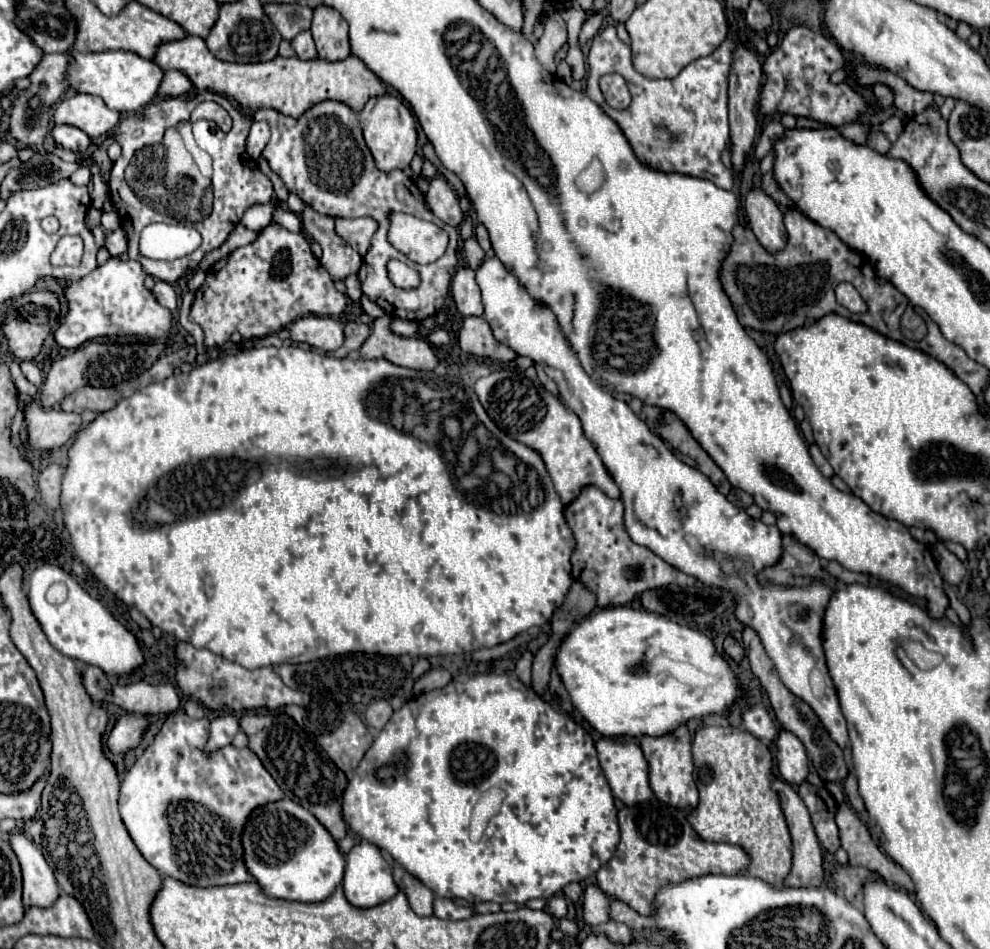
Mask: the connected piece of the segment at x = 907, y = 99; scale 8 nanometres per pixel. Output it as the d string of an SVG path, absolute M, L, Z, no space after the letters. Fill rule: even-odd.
M894 77L892 85L894 85L894 93L896 93L894 103L908 117L924 111L932 103L932 93L924 93L924 91L918 91L918 89L910 87L902 77Z

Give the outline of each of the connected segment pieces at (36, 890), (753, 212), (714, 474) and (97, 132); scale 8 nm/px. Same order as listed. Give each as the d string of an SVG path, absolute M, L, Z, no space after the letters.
M22 833L12 835L10 843L22 865L24 907L52 907L58 901L60 889L44 855Z
M754 189L748 193L744 209L748 215L750 229L754 231L760 245L770 253L782 251L786 247L788 235L782 221L782 213L776 203L760 189Z
M644 405L642 407L642 419L648 423L648 427L652 429L652 433L656 433L660 439L664 439L670 447L674 447L682 455L688 455L690 459L694 459L694 463L698 465L698 469L708 475L708 479L718 487L718 491L724 493L724 495L728 495L728 491L732 489L732 485L724 477L722 469L698 445L698 441L690 435L690 431L684 429L684 423L674 413L666 411L666 409L660 409L660 407Z
M74 93L72 97L64 97L54 111L56 125L74 125L88 133L92 141L114 131L118 121L118 111L108 109L100 97L86 93Z

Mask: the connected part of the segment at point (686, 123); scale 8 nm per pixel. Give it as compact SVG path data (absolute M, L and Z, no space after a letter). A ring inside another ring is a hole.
M610 25L610 27L602 29L592 41L592 47L588 53L588 81L586 81L588 87L586 87L586 93L590 95L590 99L594 99L598 105L602 105L602 109L620 125L630 147L634 149L636 157L644 165L648 165L656 171L678 171L684 175L710 179L714 185L718 185L722 189L732 189L734 173L730 169L726 169L722 159L720 159L722 151L732 147L730 145L730 125L728 125L728 97L726 97L732 49L734 49L734 43L730 39L726 39L714 53L710 53L708 57L696 59L694 63L684 67L678 77L674 77L674 79L652 79L652 77L646 77L634 69L632 49L616 37L616 29ZM606 73L618 73L624 77L624 81L630 89L630 95L632 95L632 103L628 105L628 109L612 109L604 103L604 97L602 97L600 87L598 87L598 79Z

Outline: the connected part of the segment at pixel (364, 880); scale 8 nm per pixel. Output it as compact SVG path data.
M366 839L358 841L346 857L346 871L344 871L342 887L344 887L346 899L354 907L374 907L378 903L384 903L384 901L392 899L398 893L398 885L394 883L390 863L384 859L382 851Z

